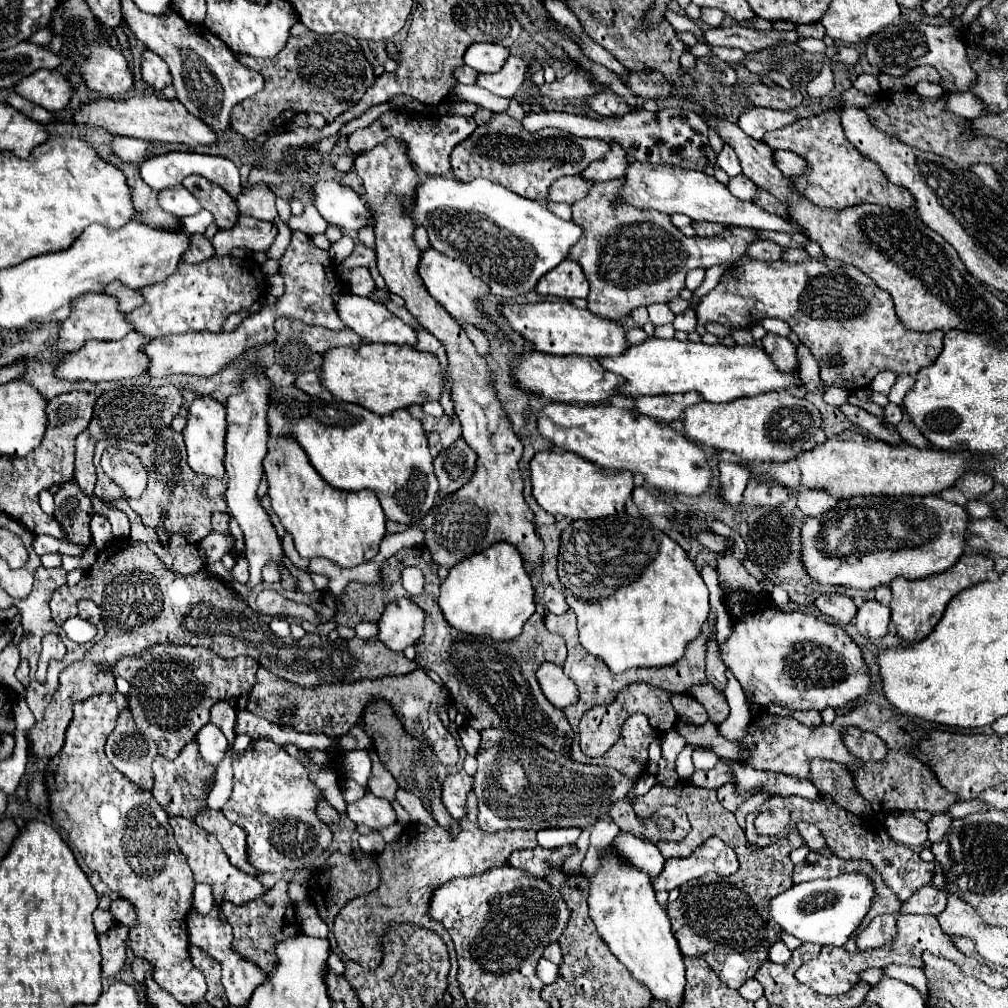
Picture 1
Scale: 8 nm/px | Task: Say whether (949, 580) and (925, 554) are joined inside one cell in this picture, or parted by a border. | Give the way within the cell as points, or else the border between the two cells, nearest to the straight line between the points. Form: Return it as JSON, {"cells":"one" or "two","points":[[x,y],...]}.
{"cells":"two","points":[[912,581],[925,579],[930,577],[930,575],[937,575],[947,571],[950,567],[954,566],[954,563],[958,562],[958,559],[963,554]]}

